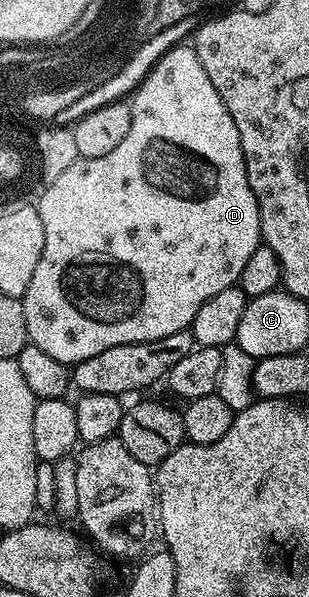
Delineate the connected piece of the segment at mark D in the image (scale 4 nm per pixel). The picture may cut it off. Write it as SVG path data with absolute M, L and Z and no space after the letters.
M180 44L165 51L130 95L129 101L131 123L125 140L121 140L121 144L117 144L117 148L113 148L113 152L106 156L80 158L78 162L69 164L69 168L65 168L65 172L61 172L61 176L49 184L37 202L41 228L45 228L45 248L41 248L41 260L37 260L37 268L33 268L33 280L29 280L29 288L21 299L25 308L27 337L30 345L41 348L41 352L53 356L53 360L68 364L89 360L89 356L97 356L97 352L105 352L105 348L113 348L117 344L152 342L161 340L161 336L173 336L173 332L188 329L205 300L217 296L217 292L225 292L225 288L240 281L249 256L261 245L259 205L253 196L253 188L249 188L237 124L233 124L233 116L229 116L221 96L217 96L217 88L213 88L205 68L201 68L201 60L197 60L194 48Z

